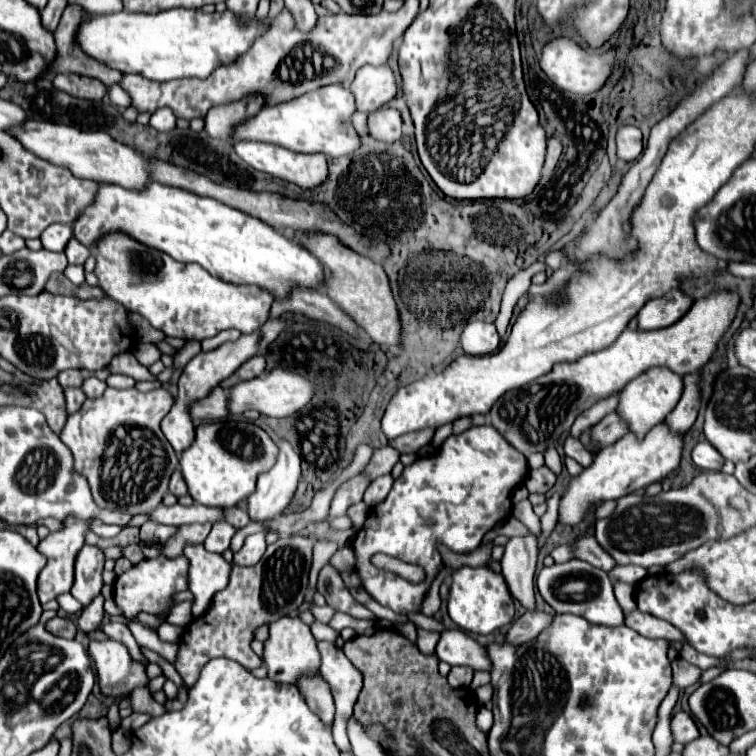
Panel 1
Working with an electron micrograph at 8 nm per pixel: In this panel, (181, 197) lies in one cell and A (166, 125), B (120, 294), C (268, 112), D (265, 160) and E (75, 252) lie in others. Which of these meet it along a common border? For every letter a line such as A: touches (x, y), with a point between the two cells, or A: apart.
A: apart
B: touches (184, 263)
C: apart
D: apart
E: touches (82, 243)

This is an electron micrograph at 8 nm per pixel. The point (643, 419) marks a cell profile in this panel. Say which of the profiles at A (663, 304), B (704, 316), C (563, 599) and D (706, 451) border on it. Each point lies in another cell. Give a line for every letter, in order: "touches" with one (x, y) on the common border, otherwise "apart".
A: apart
B: touches (649, 369)
C: apart
D: apart

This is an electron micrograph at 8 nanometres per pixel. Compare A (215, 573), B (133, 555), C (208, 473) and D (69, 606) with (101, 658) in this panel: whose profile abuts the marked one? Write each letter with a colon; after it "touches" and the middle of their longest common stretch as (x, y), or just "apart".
A: apart
B: apart
C: apart
D: apart

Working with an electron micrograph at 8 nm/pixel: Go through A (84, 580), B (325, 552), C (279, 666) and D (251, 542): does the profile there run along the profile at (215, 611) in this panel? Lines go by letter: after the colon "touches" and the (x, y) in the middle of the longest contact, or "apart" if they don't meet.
A: apart
B: touches (310, 564)
C: touches (278, 619)
D: touches (254, 563)

